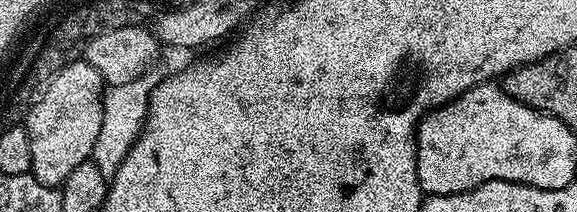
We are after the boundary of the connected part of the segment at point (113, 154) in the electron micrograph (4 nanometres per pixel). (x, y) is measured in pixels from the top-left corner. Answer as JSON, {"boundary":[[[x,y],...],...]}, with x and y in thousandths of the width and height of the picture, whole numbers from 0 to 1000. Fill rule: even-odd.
{"boundary":[[[272,297],[239,373],[225,373],[225,392],[191,401],[180,425],[177,486],[177,599],[170,613],[170,660],[163,675],[158,755],[177,807],[177,825],[192,844],[205,788],[218,750],[218,731],[243,646],[250,580],[256,566],[256,491],[263,467],[263,434],[293,358],[295,325],[282,297]]]}

